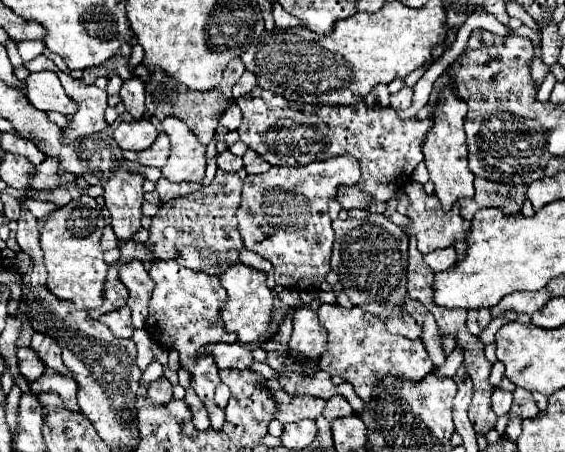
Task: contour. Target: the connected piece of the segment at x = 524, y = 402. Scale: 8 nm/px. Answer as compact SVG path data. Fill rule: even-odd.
M516 389L514 391L514 403L512 403L512 415L520 415L522 419L526 417L535 417L539 414L539 409L532 393L528 393L526 389Z

